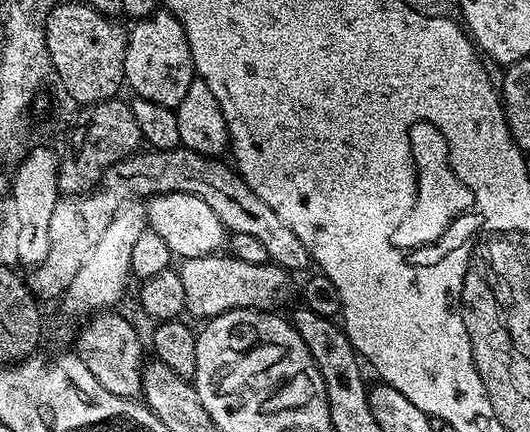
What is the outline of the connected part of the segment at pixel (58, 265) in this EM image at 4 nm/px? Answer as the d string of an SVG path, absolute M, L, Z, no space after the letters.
M181 145L172 150L152 148L147 152L149 154L144 154L145 152L132 154L108 168L96 189L90 190L86 194L64 196L57 201L54 212L50 216L50 252L46 252L46 260L42 260L38 265L31 267L29 274L32 275L27 275L26 278L29 290L37 299L56 297L56 299L59 299L67 294L74 276L78 276L79 270L82 269L82 260L86 260L86 256L90 256L94 244L98 244L102 232L106 232L110 220L114 220L118 208L122 208L126 202L147 200L157 194L182 192L206 200L206 204L210 204L210 209L214 211L214 216L218 216L218 220L222 220L225 231L232 234L243 232L246 236L256 237L266 248L269 259L289 272L304 270L307 266L313 265L306 244L302 244L302 240L298 240L298 236L294 236L293 230L278 217L278 212L274 212L274 208L270 208L270 204L266 204L266 200L261 200L258 197L258 192L254 192L254 188L250 188L250 184L246 184L243 176L233 169L229 163L228 167L226 163L220 162L224 160L219 157L199 154L193 150L187 150L186 147Z

